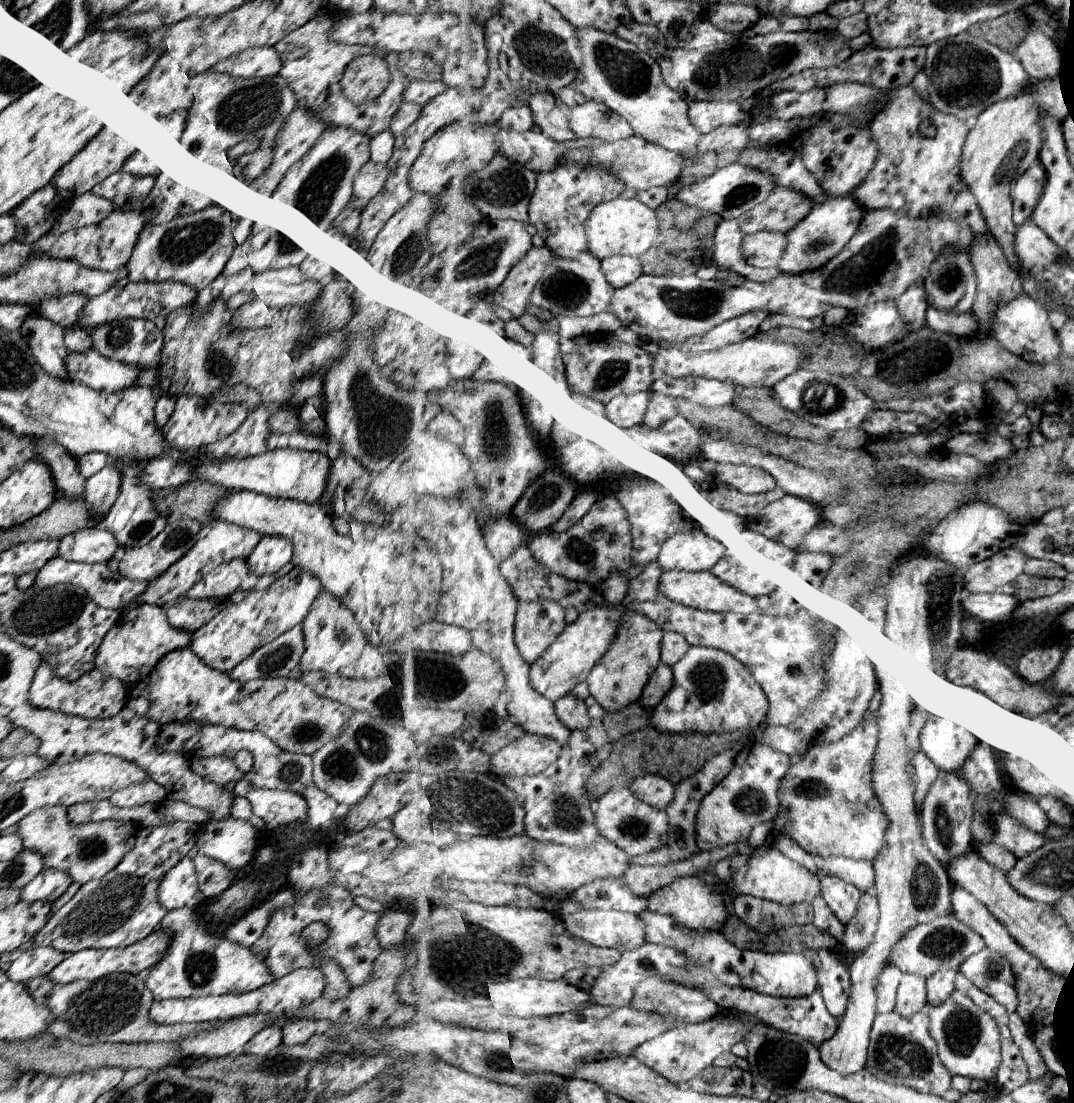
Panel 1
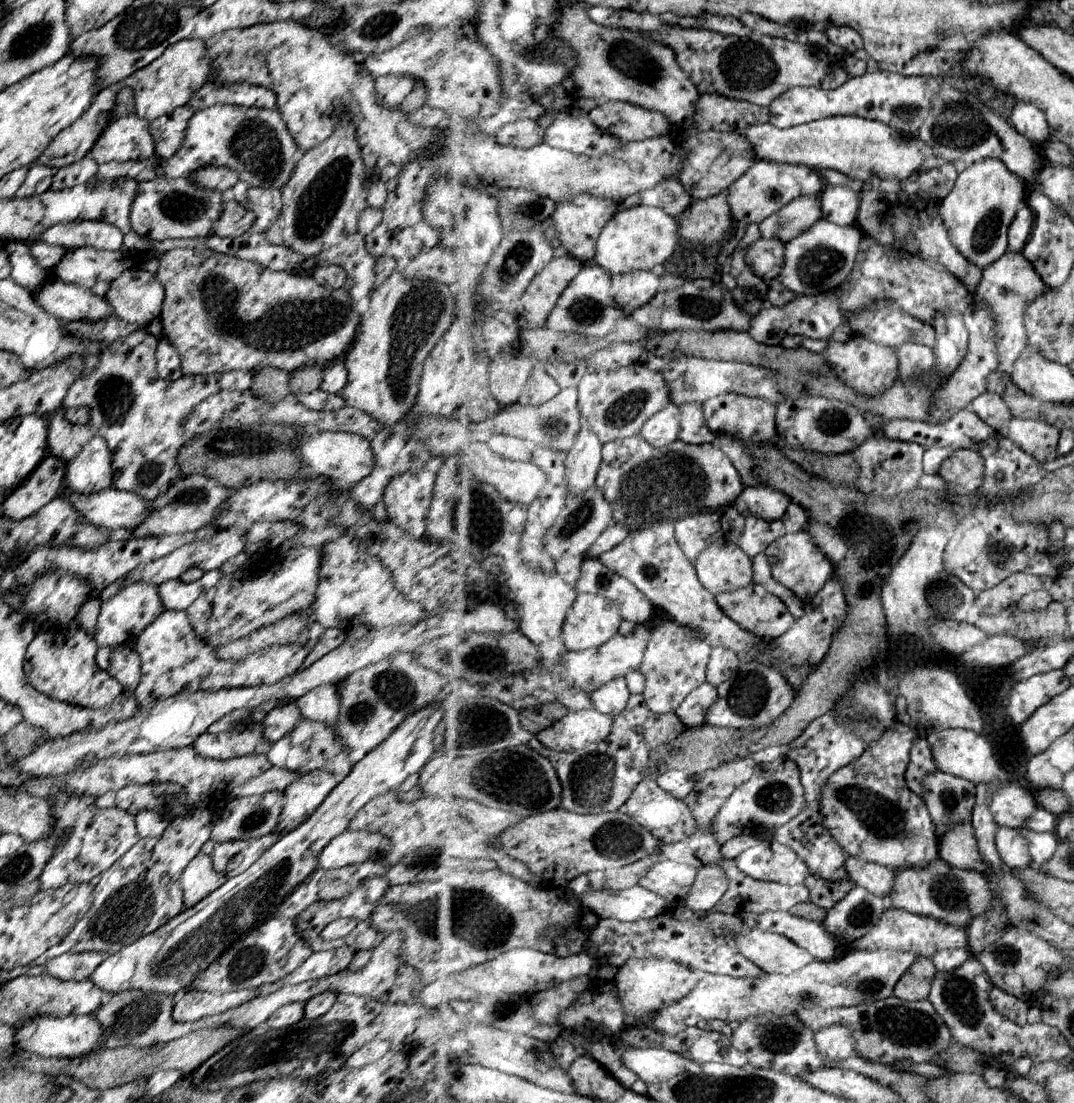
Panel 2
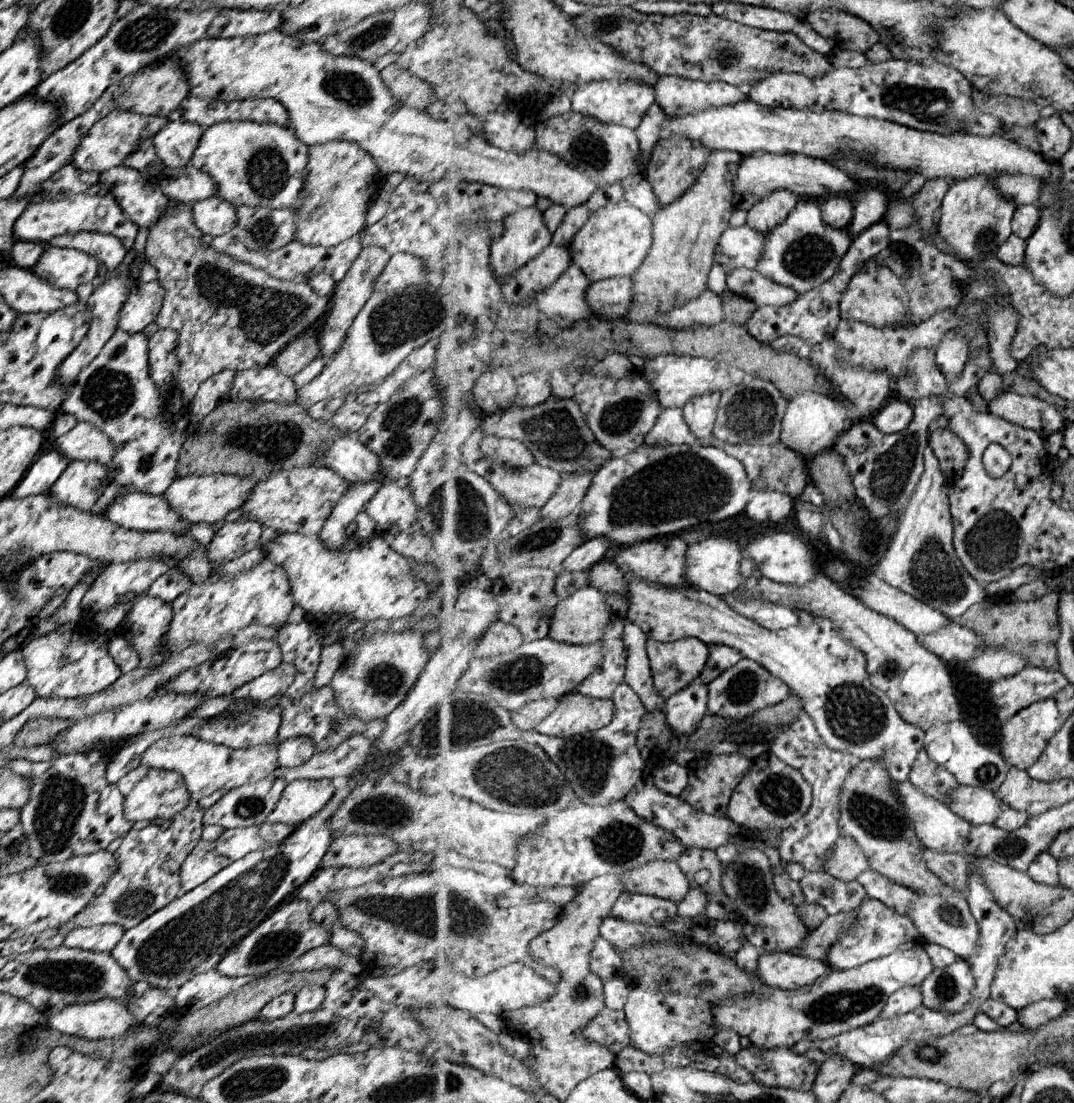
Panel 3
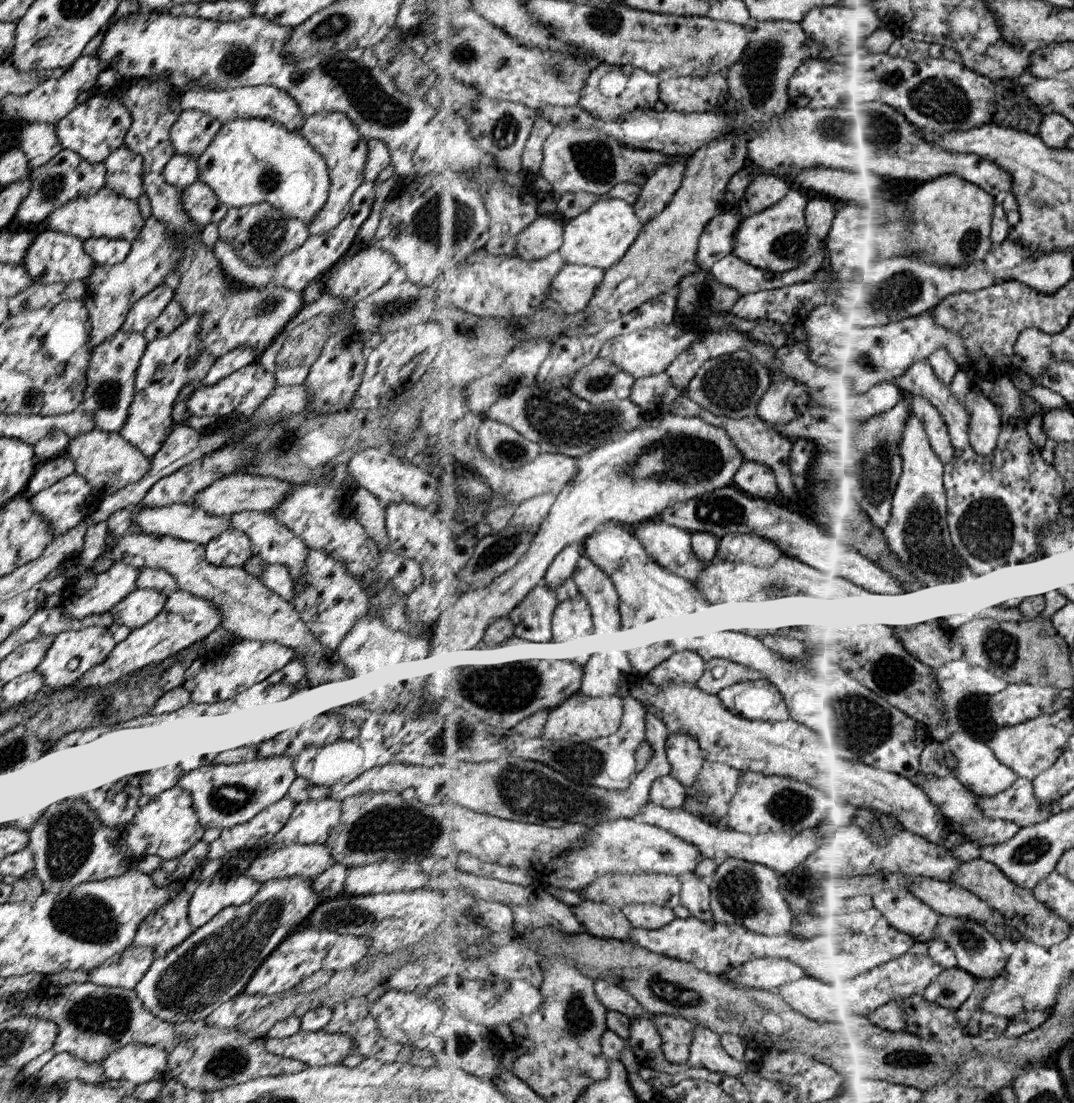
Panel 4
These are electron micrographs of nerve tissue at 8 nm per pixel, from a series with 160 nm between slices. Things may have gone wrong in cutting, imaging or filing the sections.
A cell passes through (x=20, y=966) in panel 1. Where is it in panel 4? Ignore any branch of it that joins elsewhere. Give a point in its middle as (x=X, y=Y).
(x=124, y=971)

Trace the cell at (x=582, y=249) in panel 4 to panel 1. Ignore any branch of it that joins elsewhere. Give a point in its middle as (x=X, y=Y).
(x=628, y=228)

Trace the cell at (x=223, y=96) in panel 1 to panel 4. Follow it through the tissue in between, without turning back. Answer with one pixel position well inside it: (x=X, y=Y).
(x=248, y=162)

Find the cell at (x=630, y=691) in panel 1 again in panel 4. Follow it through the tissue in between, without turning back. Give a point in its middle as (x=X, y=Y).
(x=686, y=667)

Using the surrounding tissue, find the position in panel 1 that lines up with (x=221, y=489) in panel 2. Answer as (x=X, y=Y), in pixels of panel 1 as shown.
(x=212, y=527)

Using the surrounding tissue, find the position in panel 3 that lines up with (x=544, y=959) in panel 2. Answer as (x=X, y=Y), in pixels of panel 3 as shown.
(x=547, y=972)

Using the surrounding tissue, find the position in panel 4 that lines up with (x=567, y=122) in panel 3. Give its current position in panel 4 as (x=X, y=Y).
(x=567, y=120)

